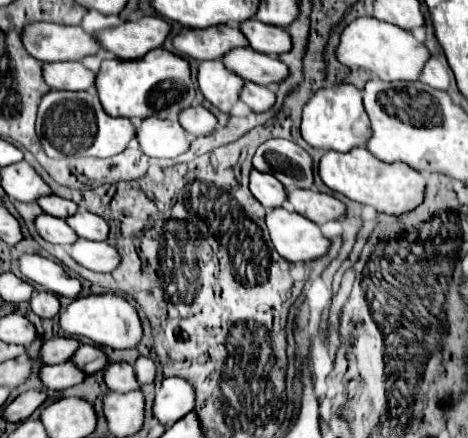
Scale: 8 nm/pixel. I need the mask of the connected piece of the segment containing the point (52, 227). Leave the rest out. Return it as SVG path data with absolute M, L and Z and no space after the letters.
M41 213L35 217L35 229L45 241L57 243L57 245L71 245L79 239L75 231L65 223L65 219L59 219L47 213Z

